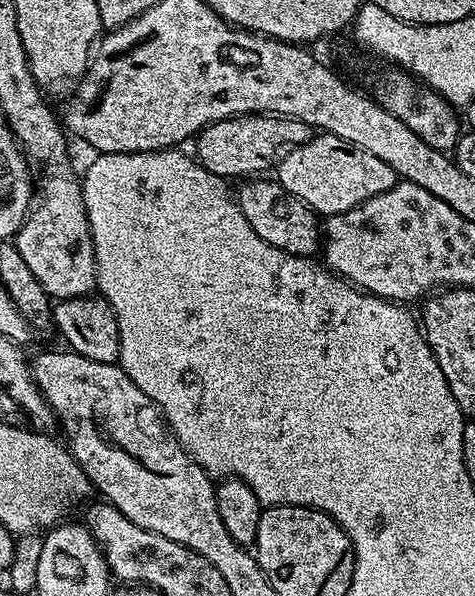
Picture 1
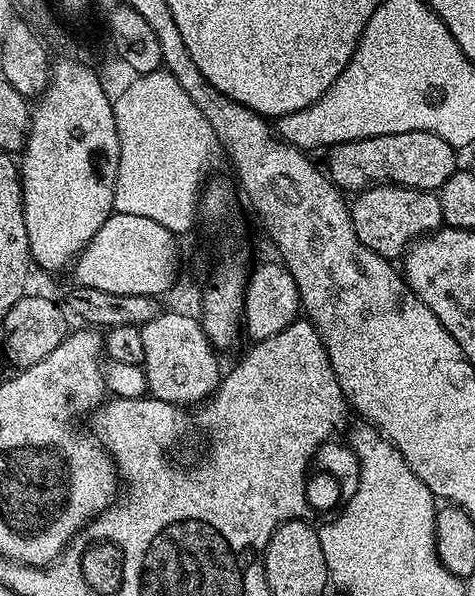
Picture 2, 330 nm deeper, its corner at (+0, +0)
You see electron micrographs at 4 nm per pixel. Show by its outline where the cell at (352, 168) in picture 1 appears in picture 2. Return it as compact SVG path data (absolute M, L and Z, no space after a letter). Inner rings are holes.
M373 184L365 188L351 201L350 211L358 242L393 262L399 261L409 245L421 236L444 224L443 208L436 192L419 192L417 188L397 184Z

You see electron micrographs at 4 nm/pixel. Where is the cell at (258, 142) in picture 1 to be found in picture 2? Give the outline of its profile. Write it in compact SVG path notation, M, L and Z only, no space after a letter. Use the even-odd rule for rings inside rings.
M429 132L382 134L374 138L342 142L331 145L326 155L328 179L348 194L359 194L373 184L397 184L417 188L419 192L436 192L458 170L457 149L450 142L438 138L438 134Z

